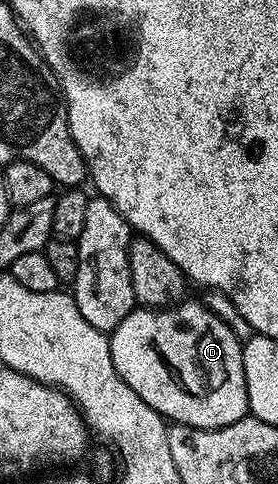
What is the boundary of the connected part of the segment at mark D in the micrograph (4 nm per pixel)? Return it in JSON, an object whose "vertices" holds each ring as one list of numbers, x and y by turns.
{"vertices":[[182,300,167,309,136,308,131,310,129,316,125,316,125,320,121,320,121,324,117,324,117,328,110,331,109,334,113,368,117,368,117,376,121,376,121,380,125,380,125,384,129,388,133,388,133,392,137,392,137,396,141,396,141,400,145,400,145,404,157,411,163,419,170,420,180,426,191,426,195,430,216,430,246,418,249,414,247,381,245,380,245,368,243,367,243,342,235,335,233,328,229,328,229,324,225,324,225,320,216,316,207,306,203,305,202,301,189,301]]}

